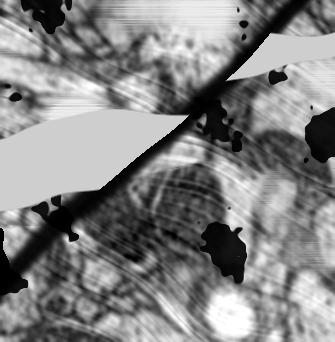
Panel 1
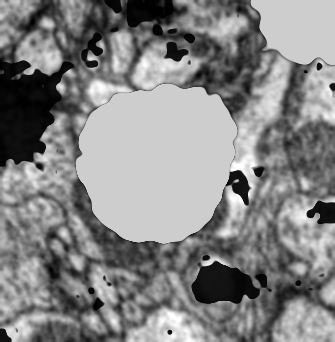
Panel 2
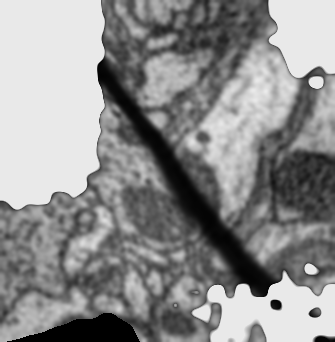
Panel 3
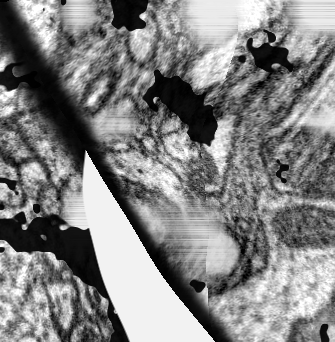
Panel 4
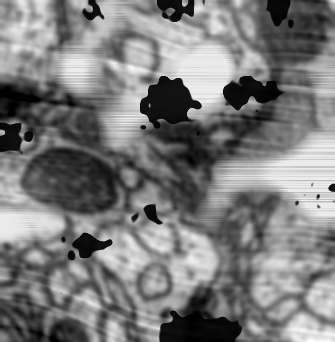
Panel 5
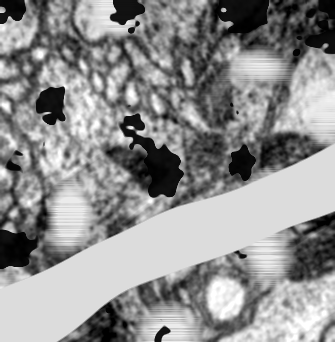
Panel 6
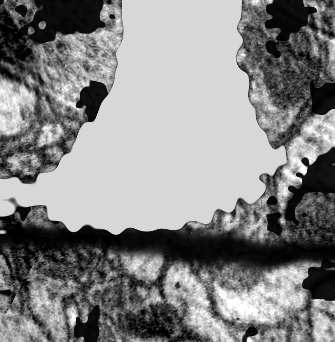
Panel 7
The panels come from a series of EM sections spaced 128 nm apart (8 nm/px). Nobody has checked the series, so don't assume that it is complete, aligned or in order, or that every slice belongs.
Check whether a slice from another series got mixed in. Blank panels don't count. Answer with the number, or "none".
5

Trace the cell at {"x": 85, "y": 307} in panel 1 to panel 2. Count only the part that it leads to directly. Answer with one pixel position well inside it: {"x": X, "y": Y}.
{"x": 91, "y": 318}

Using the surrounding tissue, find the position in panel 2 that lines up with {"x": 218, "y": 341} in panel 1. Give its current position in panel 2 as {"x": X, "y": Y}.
{"x": 198, "y": 307}

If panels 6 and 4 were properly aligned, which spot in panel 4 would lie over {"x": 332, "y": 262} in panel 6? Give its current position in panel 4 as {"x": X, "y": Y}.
{"x": 316, "y": 235}

